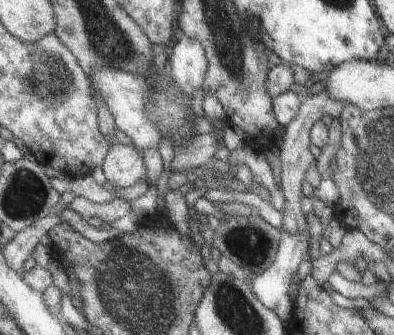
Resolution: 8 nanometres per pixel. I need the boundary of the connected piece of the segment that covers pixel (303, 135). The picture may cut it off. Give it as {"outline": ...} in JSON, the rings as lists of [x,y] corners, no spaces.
{"outline":[[[316,88],[312,94],[306,94],[294,119],[284,126],[285,134],[283,135],[282,144],[279,147],[282,163],[280,174],[281,190],[285,197],[284,211],[282,214],[283,220],[281,221],[280,229],[284,232],[293,234],[296,232],[304,232],[307,229],[307,222],[300,206],[300,197],[303,195],[301,189],[306,170],[312,166],[317,159],[317,156],[310,152],[310,128],[320,120],[321,117],[324,117],[324,115],[331,115],[333,119],[335,117],[339,118],[344,106],[345,105],[341,102],[332,100],[324,90]]]}

